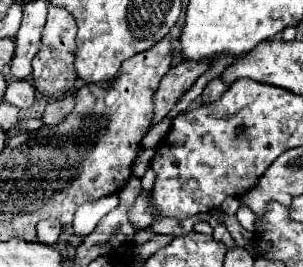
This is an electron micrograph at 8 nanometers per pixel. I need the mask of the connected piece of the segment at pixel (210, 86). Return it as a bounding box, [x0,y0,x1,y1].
[201,77,227,103]

